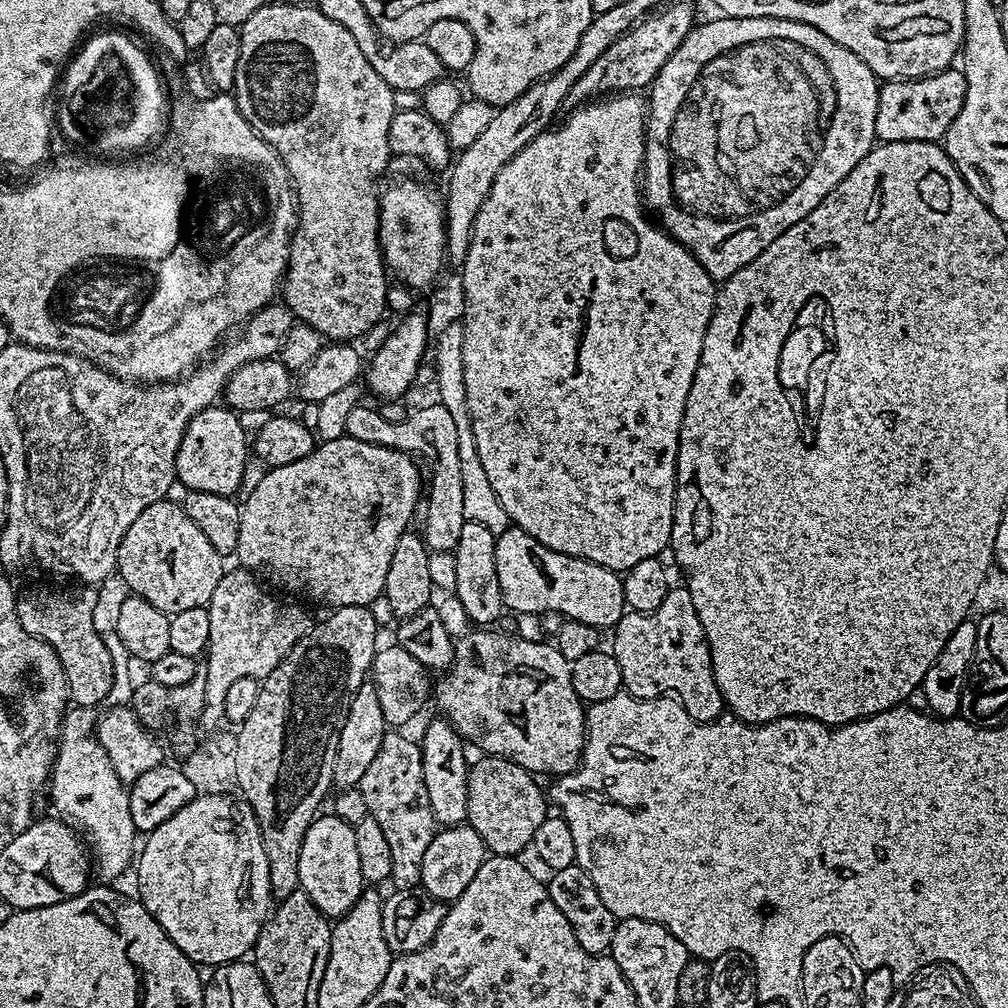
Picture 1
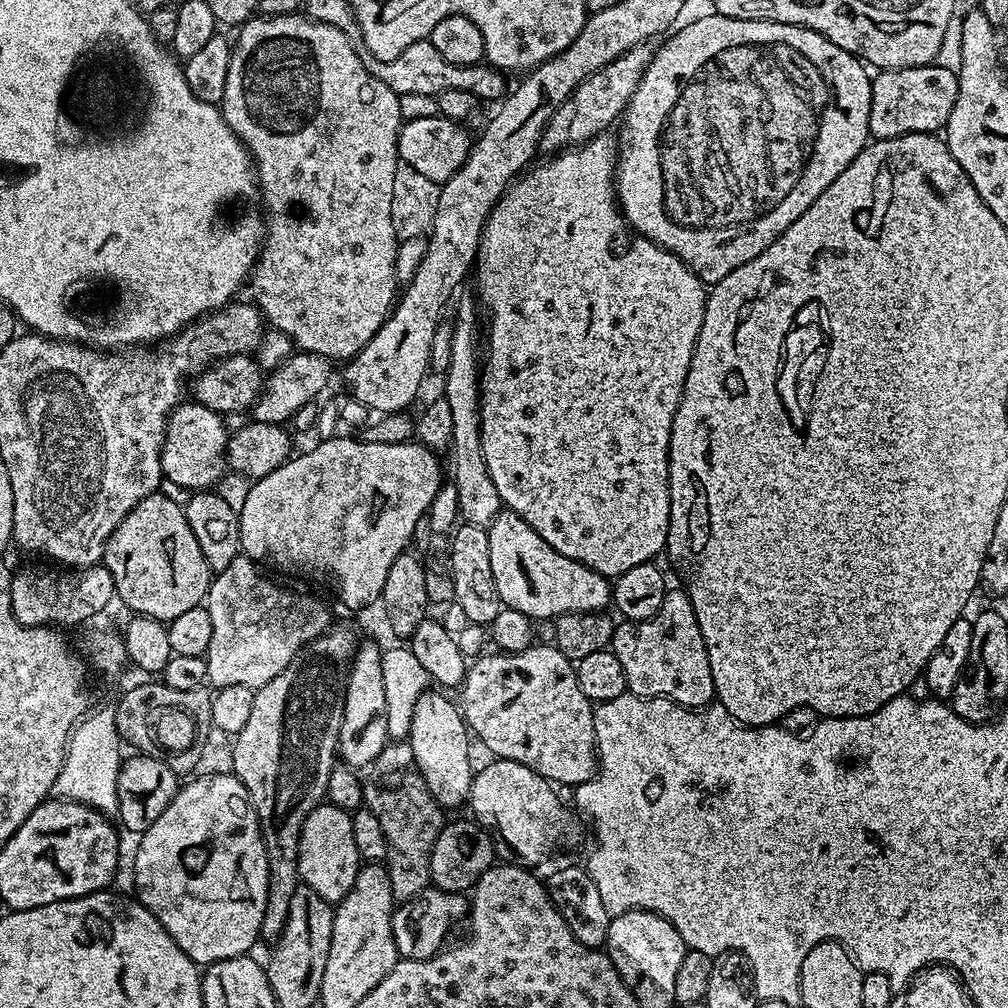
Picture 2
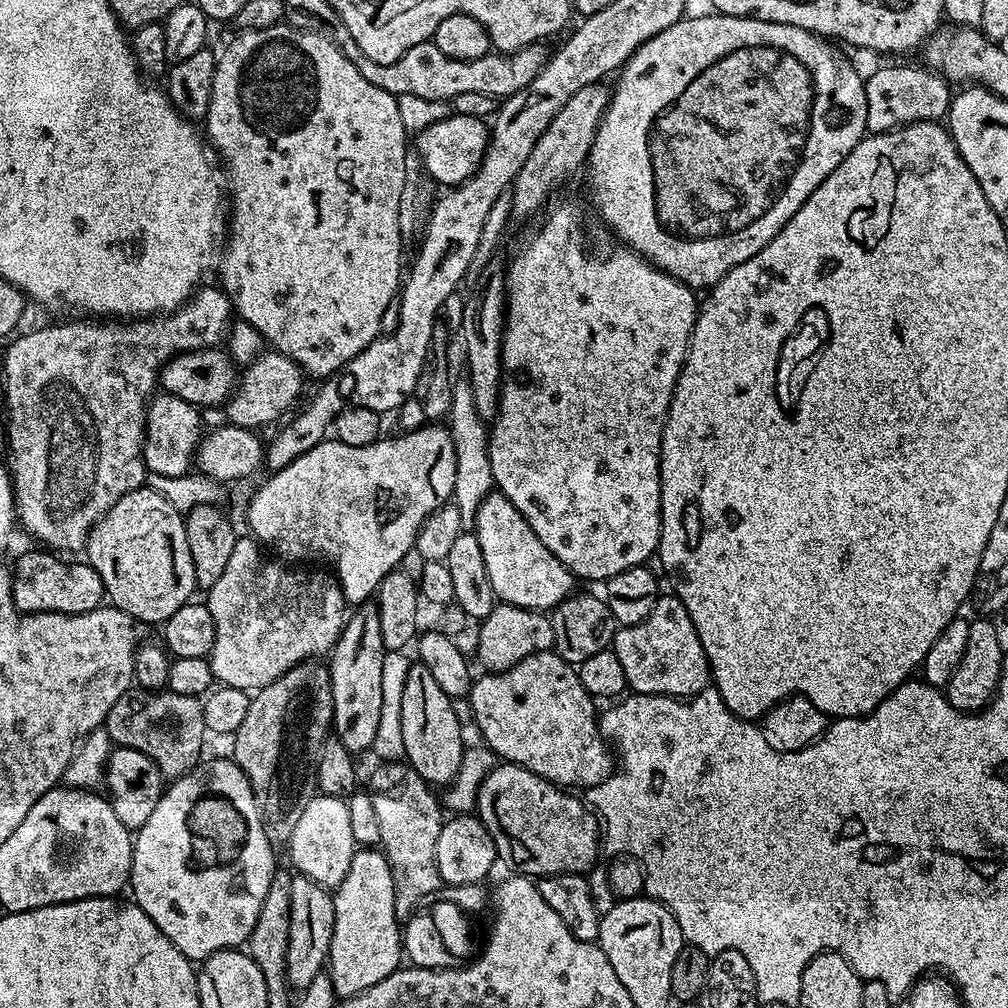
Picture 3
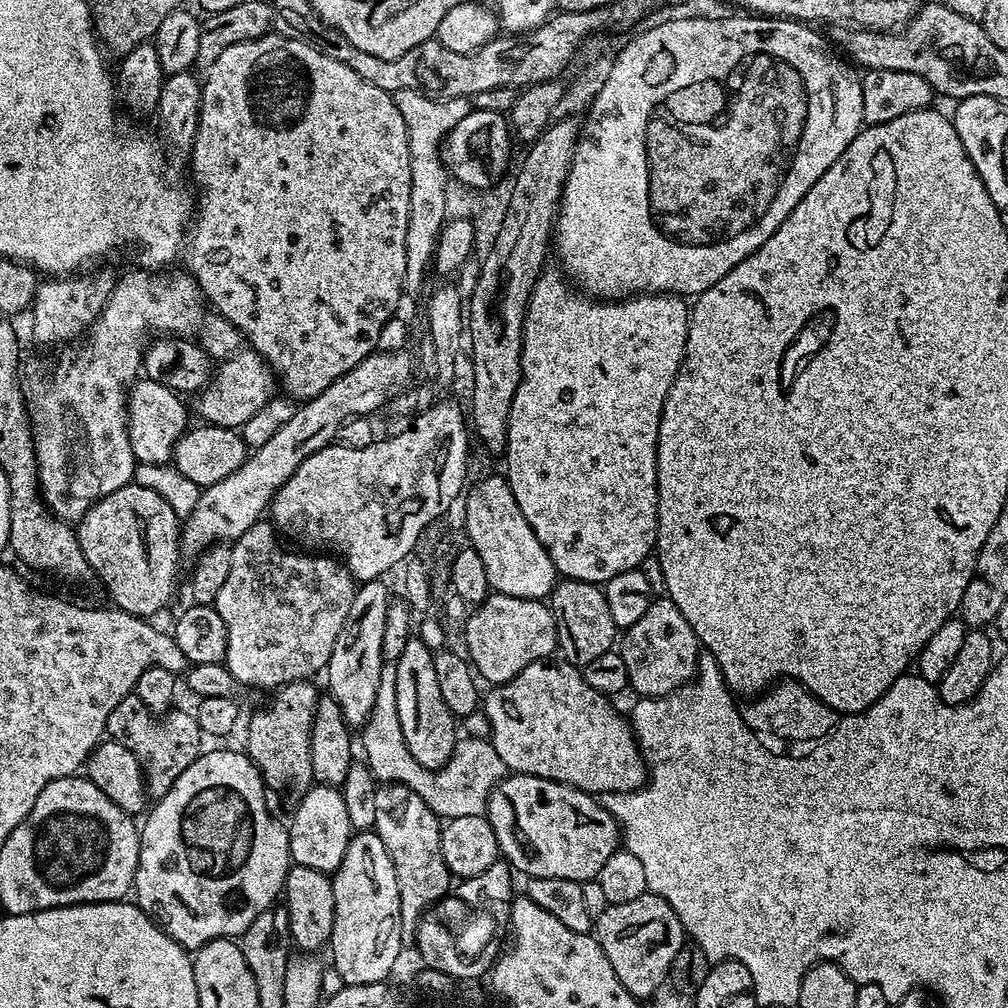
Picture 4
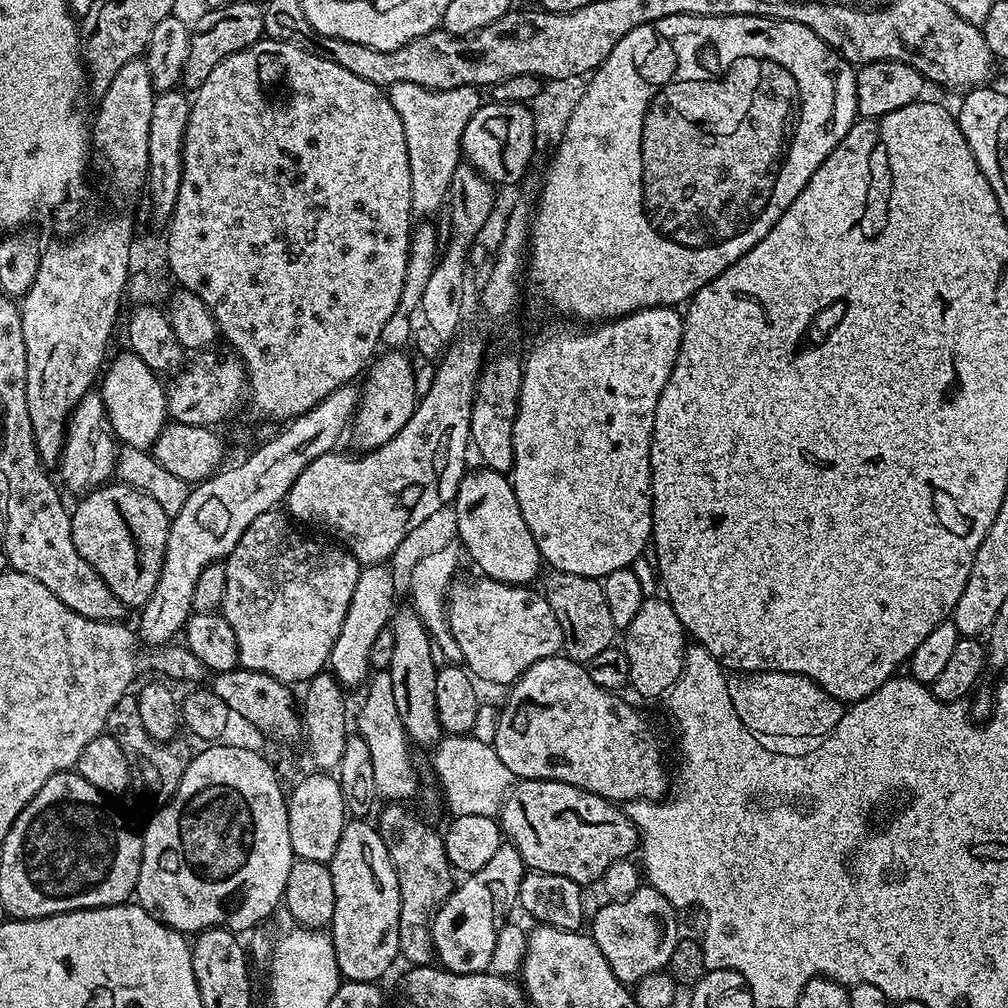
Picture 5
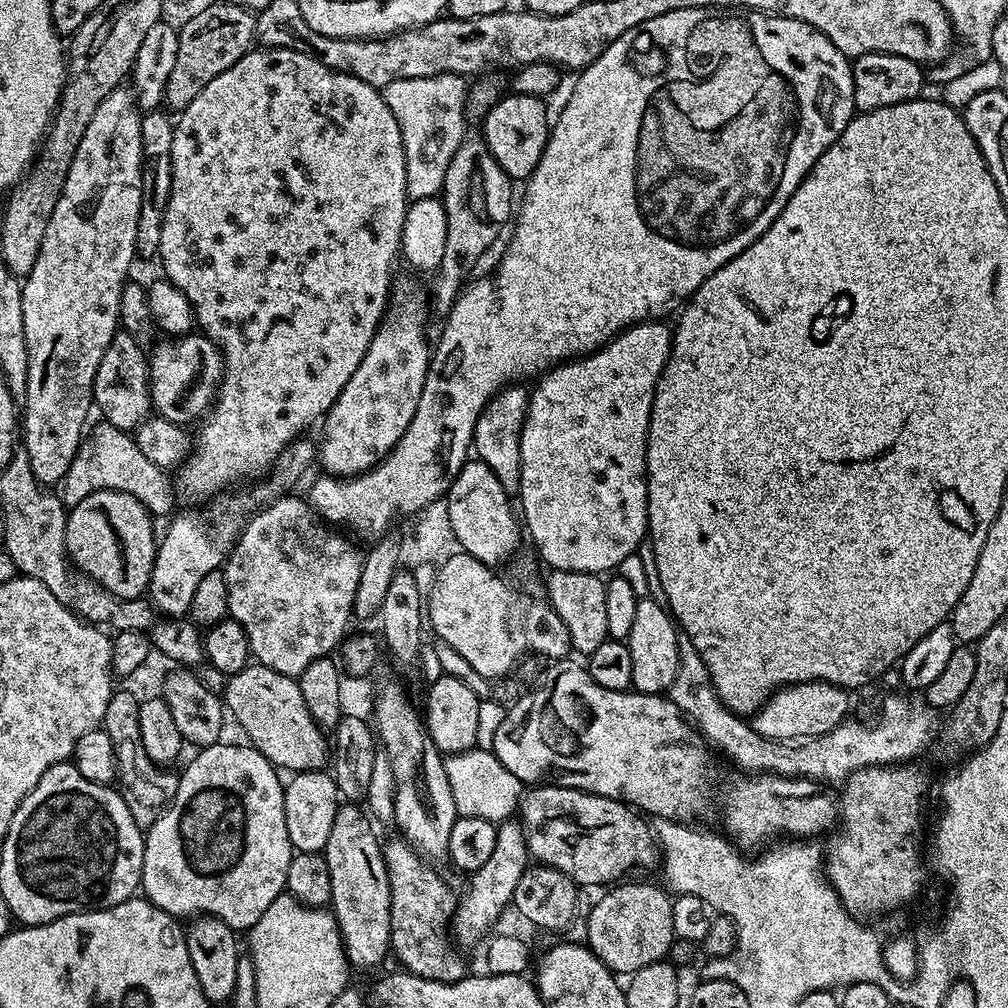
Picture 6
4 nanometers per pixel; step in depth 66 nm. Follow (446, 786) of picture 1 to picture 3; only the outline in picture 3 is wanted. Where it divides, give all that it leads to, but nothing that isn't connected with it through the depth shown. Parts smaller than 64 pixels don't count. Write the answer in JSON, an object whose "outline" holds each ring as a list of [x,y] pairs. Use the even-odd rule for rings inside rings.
{"outline":[[[416,662],[409,667],[406,686],[402,690],[403,759],[430,786],[451,785],[459,774],[466,743],[460,733],[462,723],[455,708],[453,697],[448,696],[446,690],[438,686],[438,682],[434,682],[430,670],[426,670],[424,664]]]}

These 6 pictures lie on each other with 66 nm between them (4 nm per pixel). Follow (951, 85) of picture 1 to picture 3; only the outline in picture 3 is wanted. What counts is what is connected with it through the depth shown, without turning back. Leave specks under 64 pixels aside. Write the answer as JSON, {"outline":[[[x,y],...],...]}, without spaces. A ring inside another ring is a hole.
{"outline":[[[927,66],[920,68],[880,68],[867,73],[864,82],[866,94],[866,129],[869,133],[891,132],[917,120],[943,121],[952,106],[953,89],[949,81]]]}

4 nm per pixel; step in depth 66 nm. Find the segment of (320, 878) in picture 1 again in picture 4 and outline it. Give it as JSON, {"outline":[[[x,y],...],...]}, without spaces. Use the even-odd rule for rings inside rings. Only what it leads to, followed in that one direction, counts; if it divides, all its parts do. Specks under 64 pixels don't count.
{"outline":[[[316,784],[302,797],[291,816],[292,824],[287,825],[288,854],[291,863],[310,866],[319,872],[335,873],[342,862],[342,854],[346,854],[346,846],[354,834],[340,789]]]}

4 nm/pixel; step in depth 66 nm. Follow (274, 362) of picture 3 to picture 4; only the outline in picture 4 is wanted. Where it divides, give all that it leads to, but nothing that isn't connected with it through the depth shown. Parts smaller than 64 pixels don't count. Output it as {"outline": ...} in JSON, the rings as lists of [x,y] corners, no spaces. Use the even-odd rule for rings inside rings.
{"outline":[[[240,350],[227,360],[219,361],[218,367],[212,373],[212,379],[208,384],[195,393],[196,412],[203,423],[222,426],[223,428],[243,429],[243,424],[248,424],[268,403],[272,400],[272,391],[277,391],[278,384],[274,379],[272,368],[268,361],[257,352],[251,350]]]}

